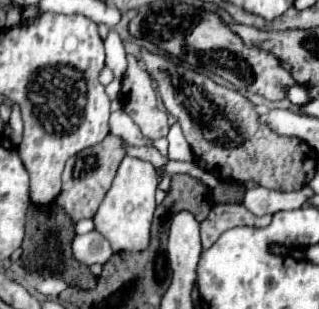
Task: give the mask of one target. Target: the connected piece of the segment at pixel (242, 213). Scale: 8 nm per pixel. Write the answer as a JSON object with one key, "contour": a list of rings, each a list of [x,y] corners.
{"contour":[[[212,204],[210,214],[200,222],[202,230],[202,248],[210,248],[222,232],[236,226],[256,226],[264,228],[272,220],[270,214],[254,216],[242,204]]]}

